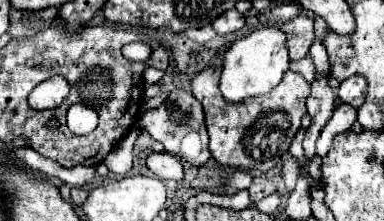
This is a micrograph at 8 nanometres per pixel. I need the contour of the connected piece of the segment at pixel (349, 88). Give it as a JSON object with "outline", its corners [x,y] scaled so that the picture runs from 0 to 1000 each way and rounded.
{"outline":[[[922,335],[922,344],[901,353],[880,398],[880,443],[896,471],[911,471],[922,489],[938,489],[948,471],[953,425],[958,425],[958,371],[938,335]]]}

